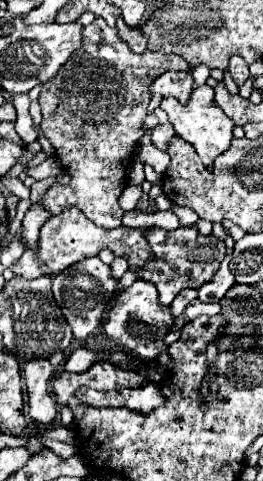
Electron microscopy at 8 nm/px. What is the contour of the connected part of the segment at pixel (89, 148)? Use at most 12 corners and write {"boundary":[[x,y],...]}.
{"boundary":[[95,18],[43,84],[41,130],[71,176],[39,204],[121,226],[149,84],[183,56],[133,54]]}

